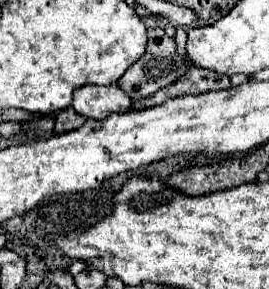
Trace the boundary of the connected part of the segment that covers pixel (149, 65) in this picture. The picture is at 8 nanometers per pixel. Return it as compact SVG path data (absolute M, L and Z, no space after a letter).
M153 27L147 31L149 35L149 43L147 43L147 51L145 55L125 71L125 75L117 81L117 85L133 99L145 99L149 95L153 95L155 91L179 81L179 77L185 75L185 71L193 65L189 57L179 57L177 55L177 45L175 45L175 39L169 37L161 27Z

